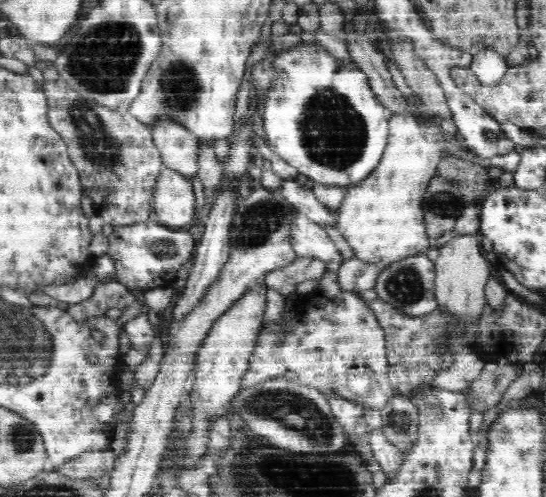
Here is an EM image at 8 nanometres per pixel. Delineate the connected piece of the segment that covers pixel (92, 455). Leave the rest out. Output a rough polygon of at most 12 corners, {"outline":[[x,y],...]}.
{"outline":[[89,450],[54,467],[71,479],[102,477],[115,453]]}

